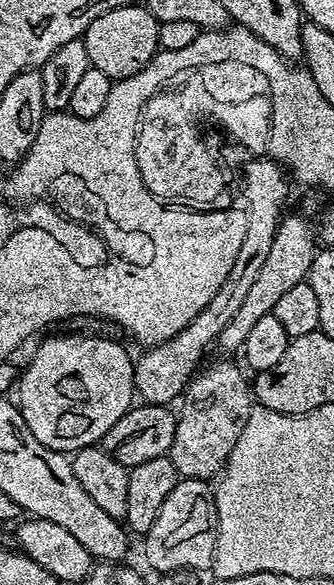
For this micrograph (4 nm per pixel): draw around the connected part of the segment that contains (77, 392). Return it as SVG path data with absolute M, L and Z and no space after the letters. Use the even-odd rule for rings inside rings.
M51 336L48 340L42 340L40 339L38 341L38 343L40 342L39 349L32 354L31 361L27 364L27 369L21 372L17 380L17 389L19 388L17 407L19 413L25 418L25 426L29 426L29 430L33 430L33 438L37 438L37 442L49 446L55 452L74 454L81 448L90 448L98 445L102 441L105 433L109 430L109 426L113 426L113 422L117 422L117 418L124 416L136 403L135 360L133 356L130 356L117 341L110 340L107 336Z

